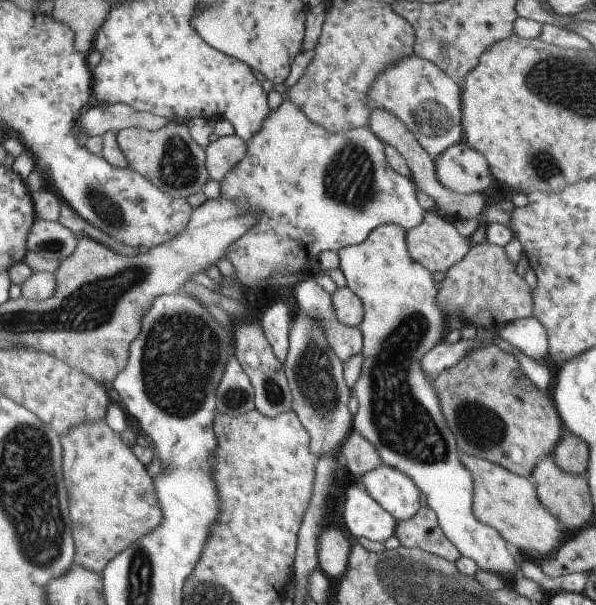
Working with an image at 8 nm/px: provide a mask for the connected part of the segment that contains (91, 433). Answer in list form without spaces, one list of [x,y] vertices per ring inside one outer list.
[[[106,419],[74,426],[71,432],[60,436],[64,449],[64,479],[70,493],[76,563],[103,572],[117,555],[162,525],[164,513],[158,503],[156,483],[146,465],[134,455],[134,451],[122,441],[120,432],[112,429]]]

